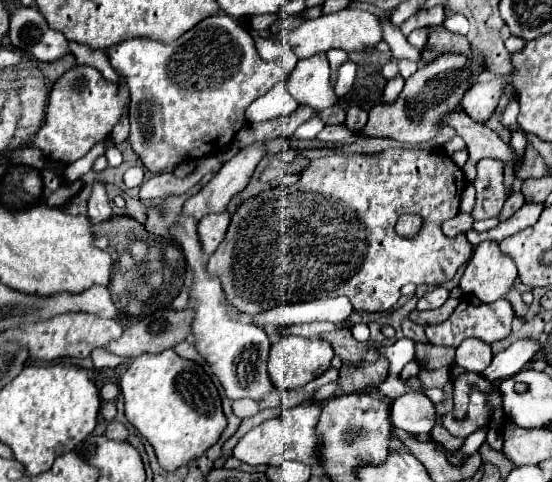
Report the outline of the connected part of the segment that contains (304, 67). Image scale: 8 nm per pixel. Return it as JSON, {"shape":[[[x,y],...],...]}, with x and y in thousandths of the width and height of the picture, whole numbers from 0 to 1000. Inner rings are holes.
{"shape":[[[591,116],[543,124],[518,166],[518,187],[536,212],[572,228],[609,216],[605,187],[598,183],[598,137]]]}

